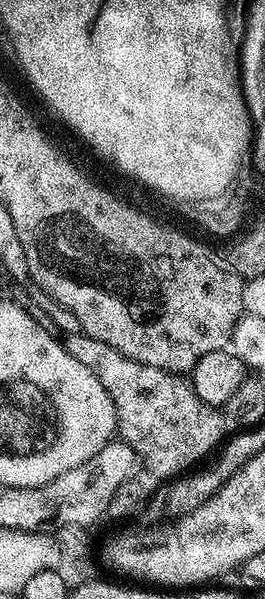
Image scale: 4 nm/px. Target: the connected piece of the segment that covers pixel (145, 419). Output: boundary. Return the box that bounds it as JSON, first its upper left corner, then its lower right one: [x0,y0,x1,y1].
[63,333,226,481]

